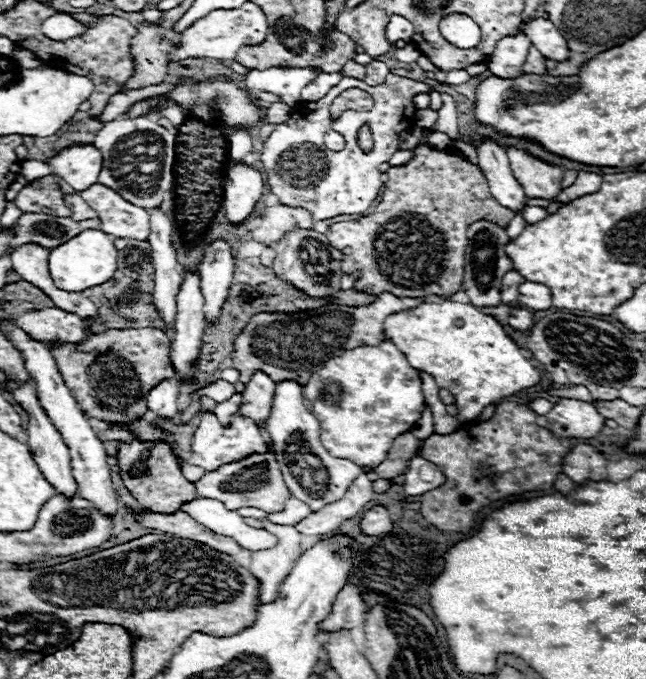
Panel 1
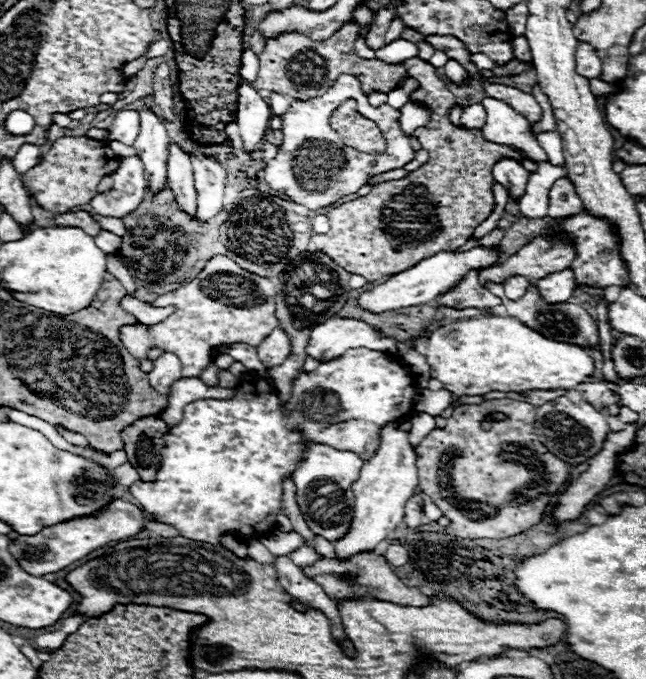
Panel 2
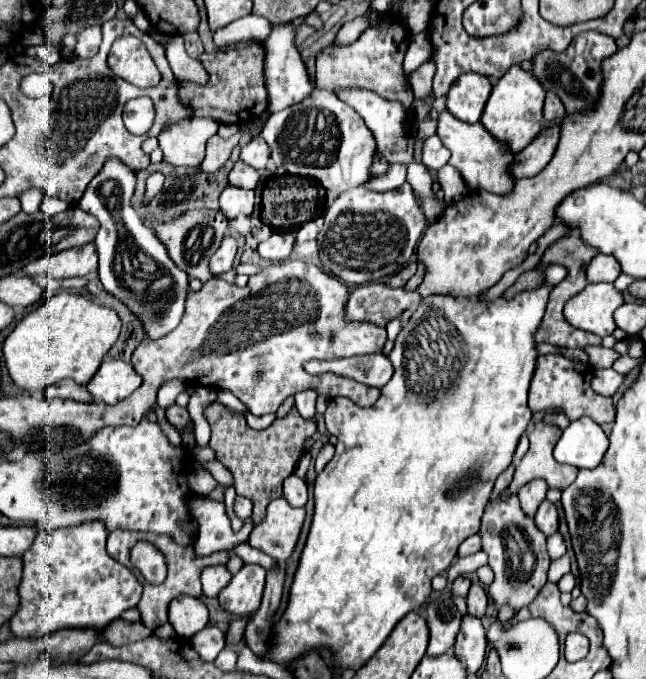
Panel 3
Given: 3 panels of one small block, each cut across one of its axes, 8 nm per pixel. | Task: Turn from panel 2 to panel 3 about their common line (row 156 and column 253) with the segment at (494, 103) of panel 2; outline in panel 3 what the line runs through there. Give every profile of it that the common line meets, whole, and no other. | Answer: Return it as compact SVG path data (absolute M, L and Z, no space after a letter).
M276 498L268 504L268 514L262 524L254 526L248 544L264 550L278 562L286 562L298 542L306 510L292 508L284 498Z

